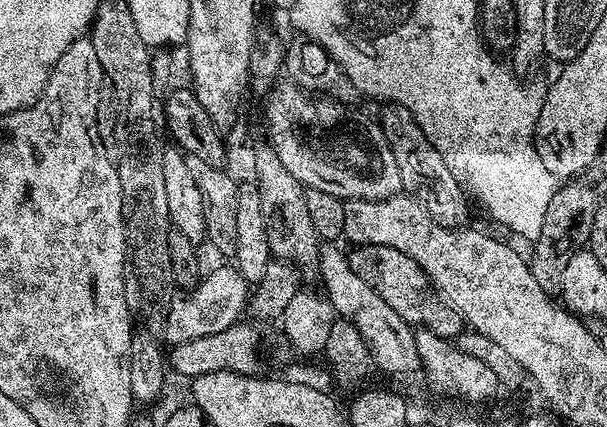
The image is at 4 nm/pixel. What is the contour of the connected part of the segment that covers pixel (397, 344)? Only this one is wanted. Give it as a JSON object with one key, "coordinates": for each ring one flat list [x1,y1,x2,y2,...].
{"coordinates":[[338,251,322,252,322,269,320,272,320,283,324,288,324,294,330,300,335,312,339,316,349,319,356,329,360,329,360,337,370,350,370,356,374,359,374,366,380,372,387,371,390,375,406,375,409,371,417,372,420,364,416,353,416,341,414,340,415,328,396,313,396,309,390,308,376,293,376,289,371,289,356,273,352,273,350,260,345,254,341,255]]}

